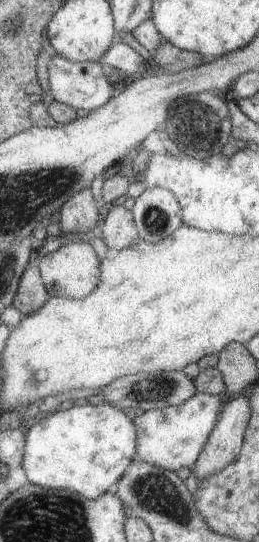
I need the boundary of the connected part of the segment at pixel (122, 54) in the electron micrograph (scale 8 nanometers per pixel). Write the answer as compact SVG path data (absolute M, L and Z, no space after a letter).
M116 42L112 46L112 50L108 50L108 54L102 58L100 62L102 66L106 68L112 68L116 72L122 72L124 76L130 76L130 74L148 74L148 64L146 60L142 60L142 56L132 50L130 46L122 44L122 42Z

